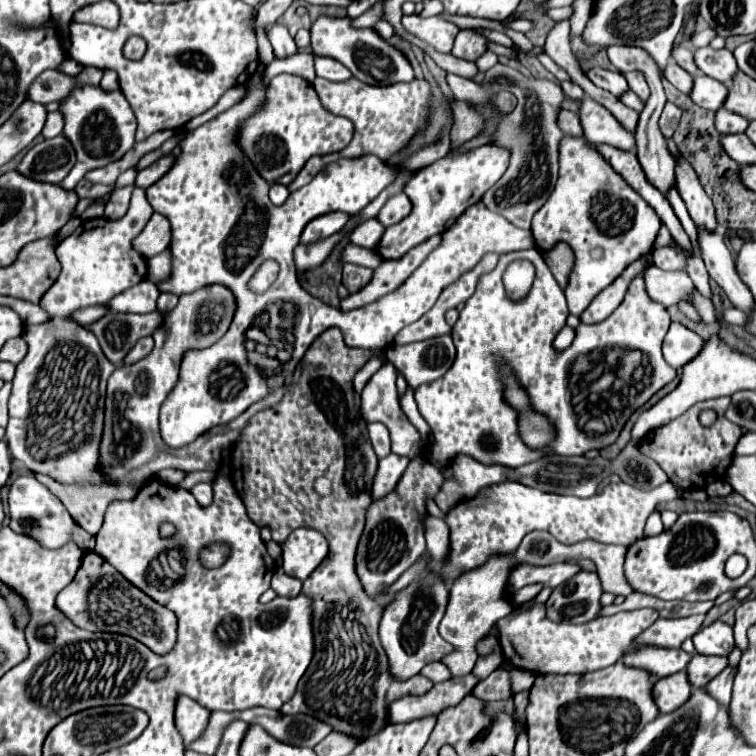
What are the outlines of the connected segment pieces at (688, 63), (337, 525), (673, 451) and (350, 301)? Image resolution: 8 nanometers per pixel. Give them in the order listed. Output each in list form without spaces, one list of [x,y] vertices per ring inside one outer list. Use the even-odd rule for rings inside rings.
[[[677,45],[677,47],[673,49],[673,57],[675,57],[675,61],[677,61],[687,73],[691,73],[691,75],[697,75],[697,73],[699,73],[699,69],[697,69],[697,65],[695,65],[695,59],[693,59],[693,51],[687,49],[685,45]]]
[[[337,327],[323,331],[313,341],[301,363],[297,365],[293,381],[287,385],[283,401],[273,409],[257,413],[245,427],[241,441],[231,449],[231,481],[239,497],[243,499],[245,509],[253,523],[257,523],[259,527],[269,525],[273,541],[277,545],[283,545],[289,533],[293,533],[299,527],[311,527],[323,533],[323,537],[329,543],[327,557],[303,581],[303,595],[307,595],[313,601],[311,627],[313,627],[315,653],[311,665],[307,667],[297,685],[297,693],[279,711],[289,715],[307,713],[331,725],[333,731],[345,733],[357,741],[371,739],[389,725],[389,705],[395,699],[403,695],[421,695],[433,687],[433,683],[423,675],[415,675],[407,681],[399,681],[391,675],[389,659],[379,641],[379,623],[385,607],[365,593],[355,569],[357,545],[365,527],[367,509],[373,501],[371,487],[379,463],[379,457],[371,447],[371,441],[365,435],[367,423],[363,423],[359,415],[359,405],[361,405],[359,393],[355,393],[351,383],[353,375],[363,367],[369,355],[371,351],[367,349],[345,345],[343,335]],[[317,477],[331,479],[333,483],[331,495],[321,497],[313,491],[313,481]]]
[[[719,397],[719,399],[695,403],[681,417],[677,417],[671,423],[655,429],[653,433],[649,433],[639,443],[639,451],[643,455],[647,455],[649,459],[653,459],[667,473],[669,481],[673,485],[677,485],[679,489],[683,489],[683,491],[705,489],[709,483],[725,477],[727,467],[733,461],[733,449],[735,449],[739,437],[743,435],[743,429],[739,425],[733,425],[731,421],[727,421],[723,417],[729,403],[731,403],[731,397]],[[701,409],[715,409],[719,415],[717,423],[711,427],[701,427],[699,419],[697,419]]]
[[[434,235],[431,239],[423,241],[421,245],[413,247],[411,251],[407,251],[401,259],[385,261],[381,267],[377,267],[377,271],[373,271],[373,279],[369,281],[369,285],[365,285],[357,293],[352,293],[345,299],[341,299],[341,309],[350,311],[363,307],[369,303],[375,303],[387,293],[395,291],[397,285],[401,285],[439,243],[441,243],[441,235]]]

